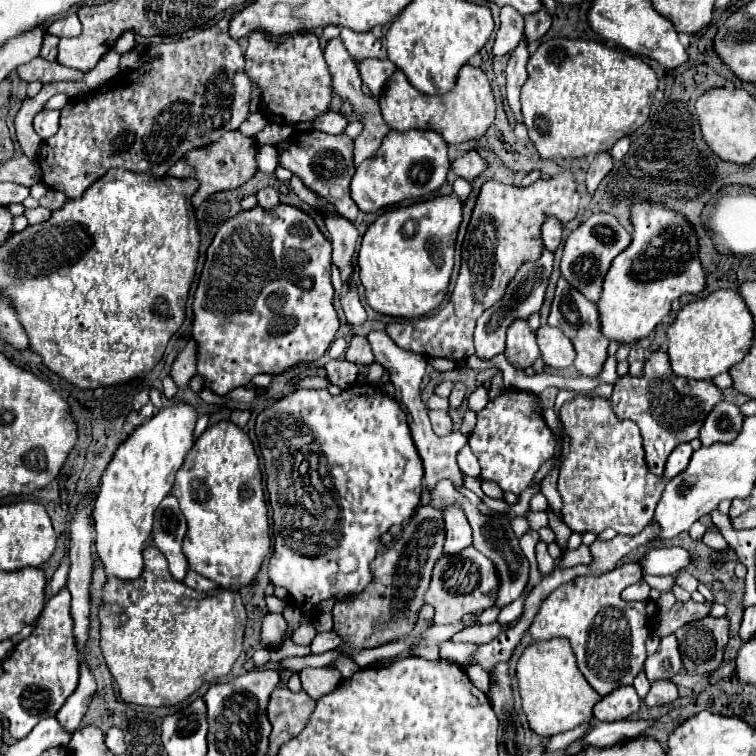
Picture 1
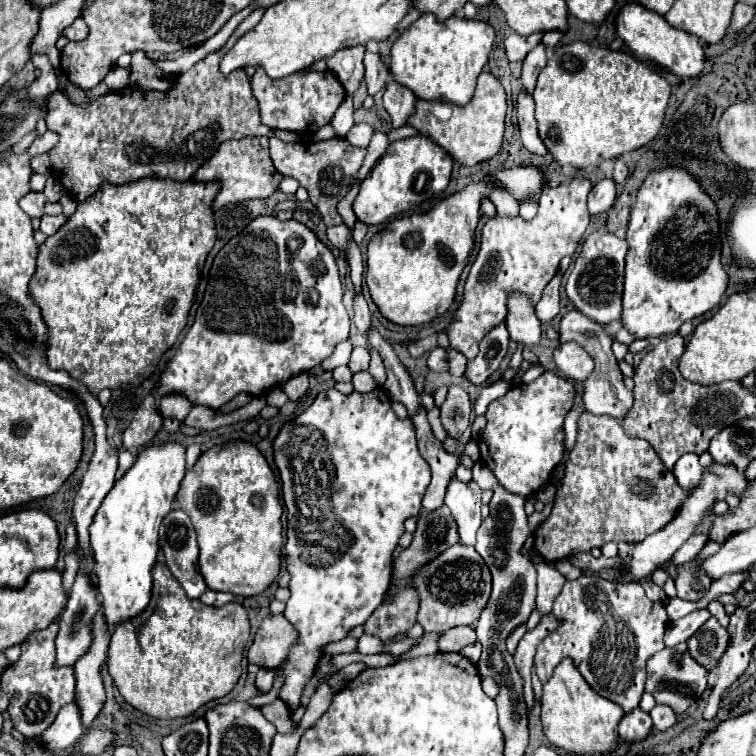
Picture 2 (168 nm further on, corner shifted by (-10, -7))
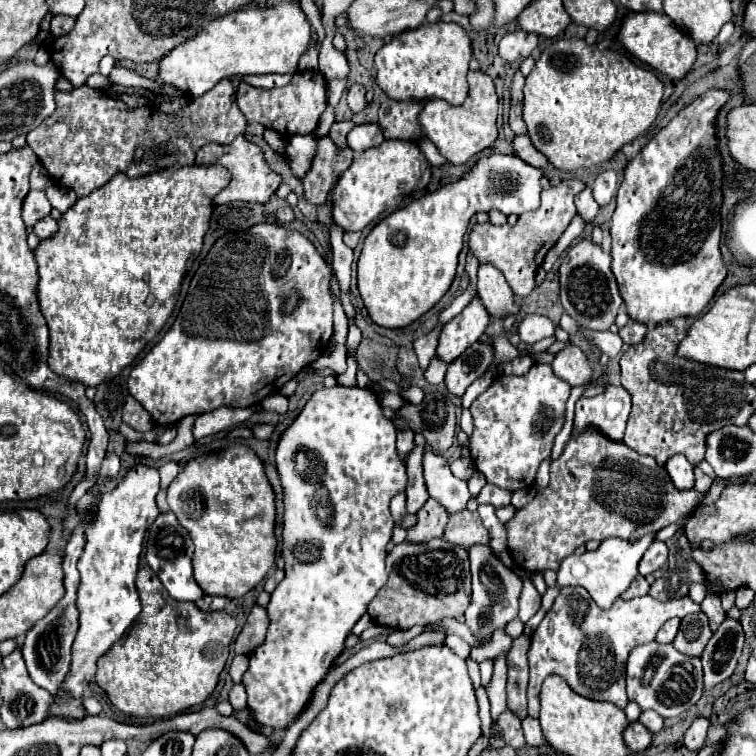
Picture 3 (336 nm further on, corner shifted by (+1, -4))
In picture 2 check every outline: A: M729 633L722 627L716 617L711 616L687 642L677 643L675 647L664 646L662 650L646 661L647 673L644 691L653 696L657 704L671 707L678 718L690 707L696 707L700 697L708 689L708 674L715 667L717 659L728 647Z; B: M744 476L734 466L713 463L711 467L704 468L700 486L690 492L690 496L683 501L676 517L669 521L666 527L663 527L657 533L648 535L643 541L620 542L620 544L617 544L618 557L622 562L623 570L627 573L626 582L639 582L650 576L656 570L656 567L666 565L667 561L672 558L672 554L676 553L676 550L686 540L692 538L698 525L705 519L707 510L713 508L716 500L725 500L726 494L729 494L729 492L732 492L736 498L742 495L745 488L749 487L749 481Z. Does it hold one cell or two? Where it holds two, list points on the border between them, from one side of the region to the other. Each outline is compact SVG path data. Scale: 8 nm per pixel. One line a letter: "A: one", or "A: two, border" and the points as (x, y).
A: two, border (687, 642), (688, 653), (708, 671)
B: one

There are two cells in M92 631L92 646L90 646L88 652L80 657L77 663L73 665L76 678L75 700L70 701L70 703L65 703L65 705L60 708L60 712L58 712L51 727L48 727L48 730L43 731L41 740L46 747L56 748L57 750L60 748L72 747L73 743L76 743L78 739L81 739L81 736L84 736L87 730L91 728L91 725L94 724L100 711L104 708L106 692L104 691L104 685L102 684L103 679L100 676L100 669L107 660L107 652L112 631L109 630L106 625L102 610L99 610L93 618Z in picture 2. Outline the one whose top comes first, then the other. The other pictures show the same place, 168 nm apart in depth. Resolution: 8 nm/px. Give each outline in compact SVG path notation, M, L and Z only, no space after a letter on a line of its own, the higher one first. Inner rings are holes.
M102 610L92 622L93 642L88 652L73 665L76 678L75 700L79 704L84 728L91 728L106 702L100 669L107 660L111 630L108 629Z
M76 700L65 703L60 708L54 722L48 730L43 731L41 736L42 743L49 748L72 747L81 736L87 732L81 721L81 712Z

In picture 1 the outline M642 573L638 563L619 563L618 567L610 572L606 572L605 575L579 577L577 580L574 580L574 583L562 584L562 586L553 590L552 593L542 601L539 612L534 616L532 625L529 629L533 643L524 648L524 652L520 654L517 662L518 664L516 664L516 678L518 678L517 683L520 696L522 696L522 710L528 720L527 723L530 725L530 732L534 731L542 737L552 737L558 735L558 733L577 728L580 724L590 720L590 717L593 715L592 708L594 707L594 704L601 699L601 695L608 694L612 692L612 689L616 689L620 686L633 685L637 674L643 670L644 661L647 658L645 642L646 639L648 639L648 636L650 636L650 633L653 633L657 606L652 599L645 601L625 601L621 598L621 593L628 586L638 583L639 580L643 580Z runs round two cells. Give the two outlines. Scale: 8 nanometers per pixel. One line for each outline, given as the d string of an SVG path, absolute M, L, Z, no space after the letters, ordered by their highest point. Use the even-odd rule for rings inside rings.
M638 563L619 566L600 576L584 576L574 583L562 584L542 601L529 632L533 641L566 637L570 641L578 669L594 691L600 695L620 686L633 685L647 658L645 642L653 633L657 606L652 599L625 601L621 593L628 586L643 580Z
M566 637L533 641L524 648L516 664L518 690L522 696L522 710L531 731L542 737L552 737L586 723L593 715L594 704L601 695L588 684Z

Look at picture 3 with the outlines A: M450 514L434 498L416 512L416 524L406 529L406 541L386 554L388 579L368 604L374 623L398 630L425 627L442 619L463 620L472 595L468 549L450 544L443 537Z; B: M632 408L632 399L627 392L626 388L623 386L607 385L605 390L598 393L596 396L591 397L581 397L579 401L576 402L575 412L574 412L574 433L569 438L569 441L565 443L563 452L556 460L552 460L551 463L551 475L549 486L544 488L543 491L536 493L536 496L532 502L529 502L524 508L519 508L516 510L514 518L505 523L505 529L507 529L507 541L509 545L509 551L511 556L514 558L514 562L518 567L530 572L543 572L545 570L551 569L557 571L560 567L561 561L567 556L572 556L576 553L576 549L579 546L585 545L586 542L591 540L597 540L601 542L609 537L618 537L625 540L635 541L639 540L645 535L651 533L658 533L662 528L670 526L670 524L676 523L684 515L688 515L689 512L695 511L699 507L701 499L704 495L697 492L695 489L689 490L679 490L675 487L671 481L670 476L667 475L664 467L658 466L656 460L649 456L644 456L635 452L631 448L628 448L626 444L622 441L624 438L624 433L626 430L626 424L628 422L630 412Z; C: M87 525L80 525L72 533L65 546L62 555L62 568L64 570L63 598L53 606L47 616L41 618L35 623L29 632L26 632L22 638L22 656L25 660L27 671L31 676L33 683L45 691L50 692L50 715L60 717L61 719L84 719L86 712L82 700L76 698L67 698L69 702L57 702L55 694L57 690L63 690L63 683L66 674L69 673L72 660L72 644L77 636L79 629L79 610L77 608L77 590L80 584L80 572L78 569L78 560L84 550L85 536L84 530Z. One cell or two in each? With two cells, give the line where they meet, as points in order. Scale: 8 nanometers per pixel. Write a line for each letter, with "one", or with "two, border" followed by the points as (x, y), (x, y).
A: two, border (441, 537), (434, 537), (419, 543), (405, 541)
B: two, border (575, 432), (591, 425), (595, 426), (609, 438), (621, 441)
C: one

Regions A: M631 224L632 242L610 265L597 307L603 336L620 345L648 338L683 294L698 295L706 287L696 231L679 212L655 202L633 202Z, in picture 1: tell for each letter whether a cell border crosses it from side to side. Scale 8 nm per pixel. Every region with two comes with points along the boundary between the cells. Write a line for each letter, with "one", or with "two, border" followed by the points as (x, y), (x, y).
A: one

